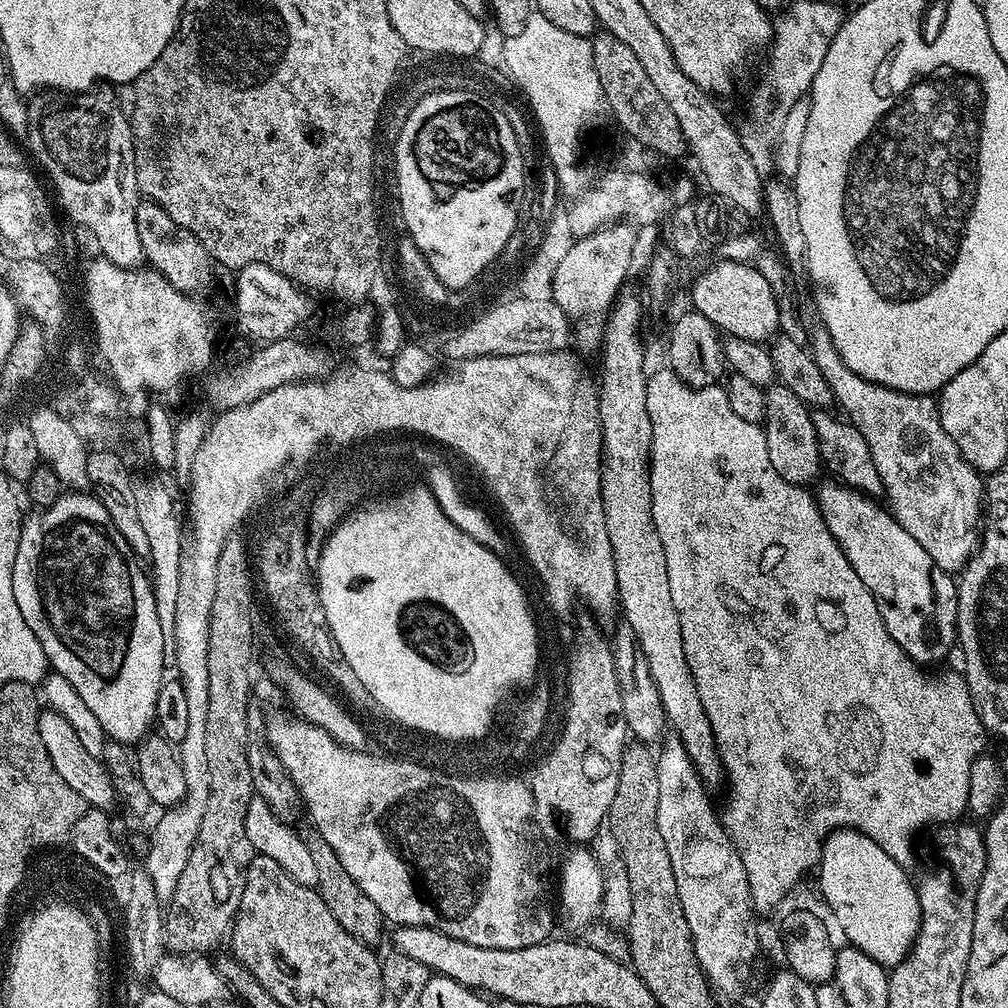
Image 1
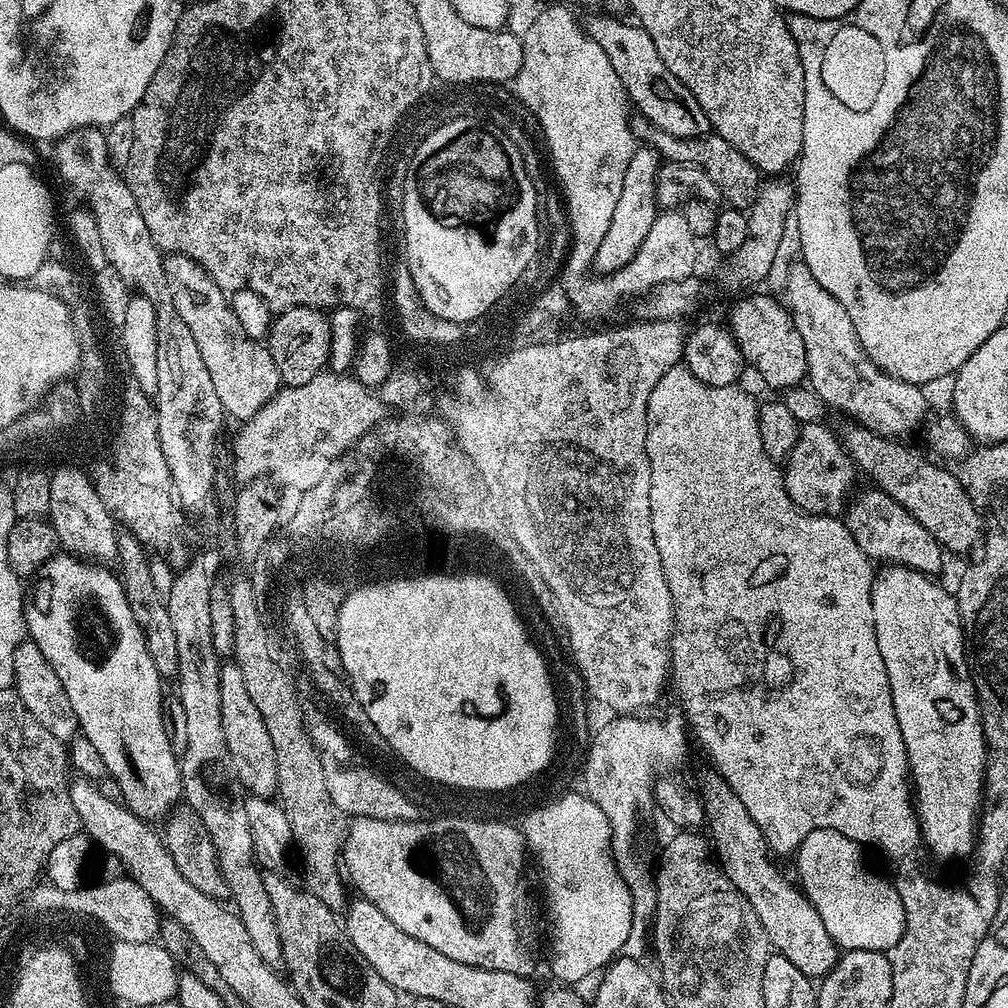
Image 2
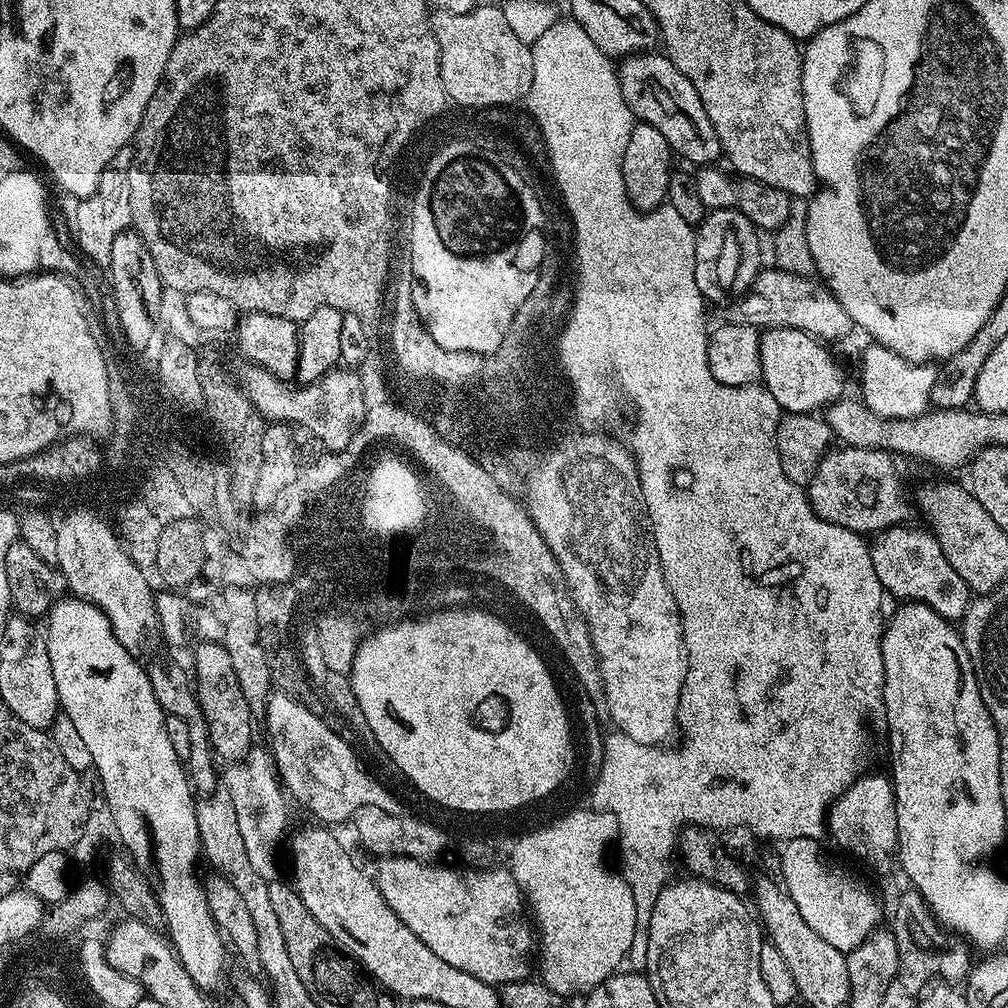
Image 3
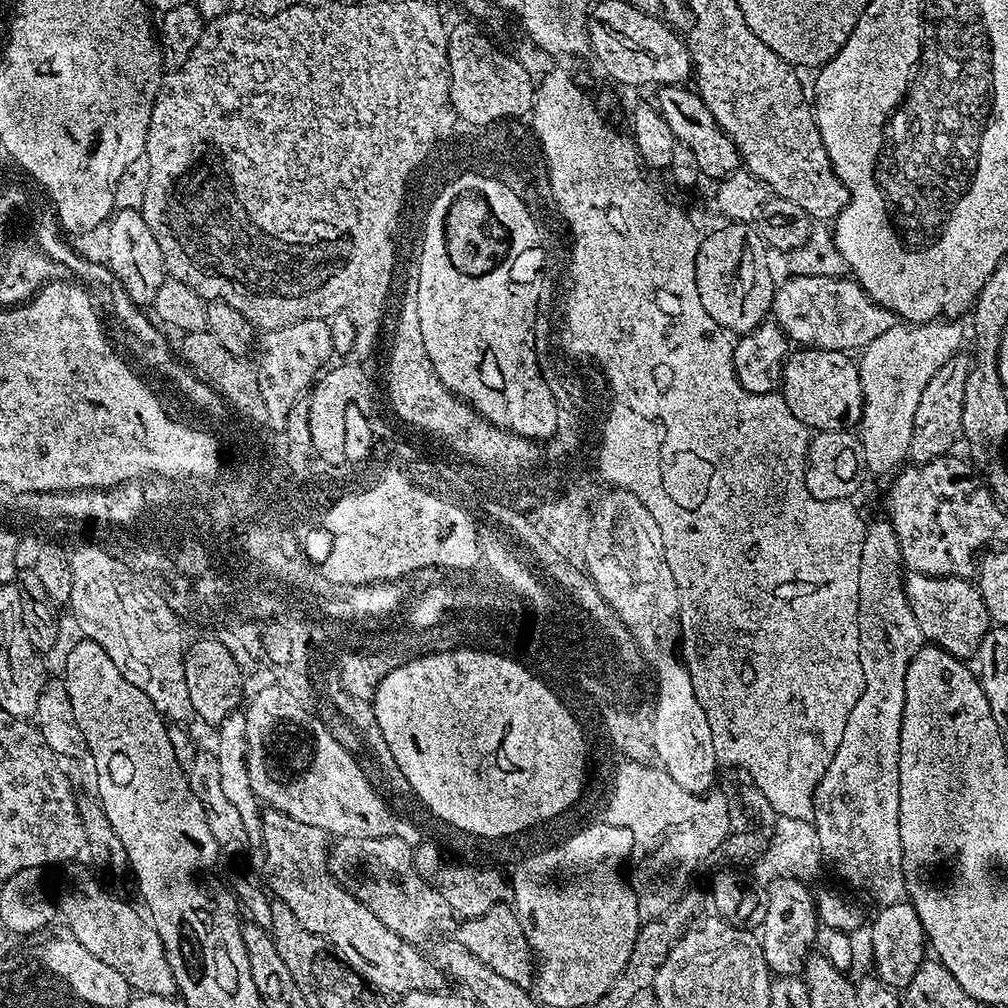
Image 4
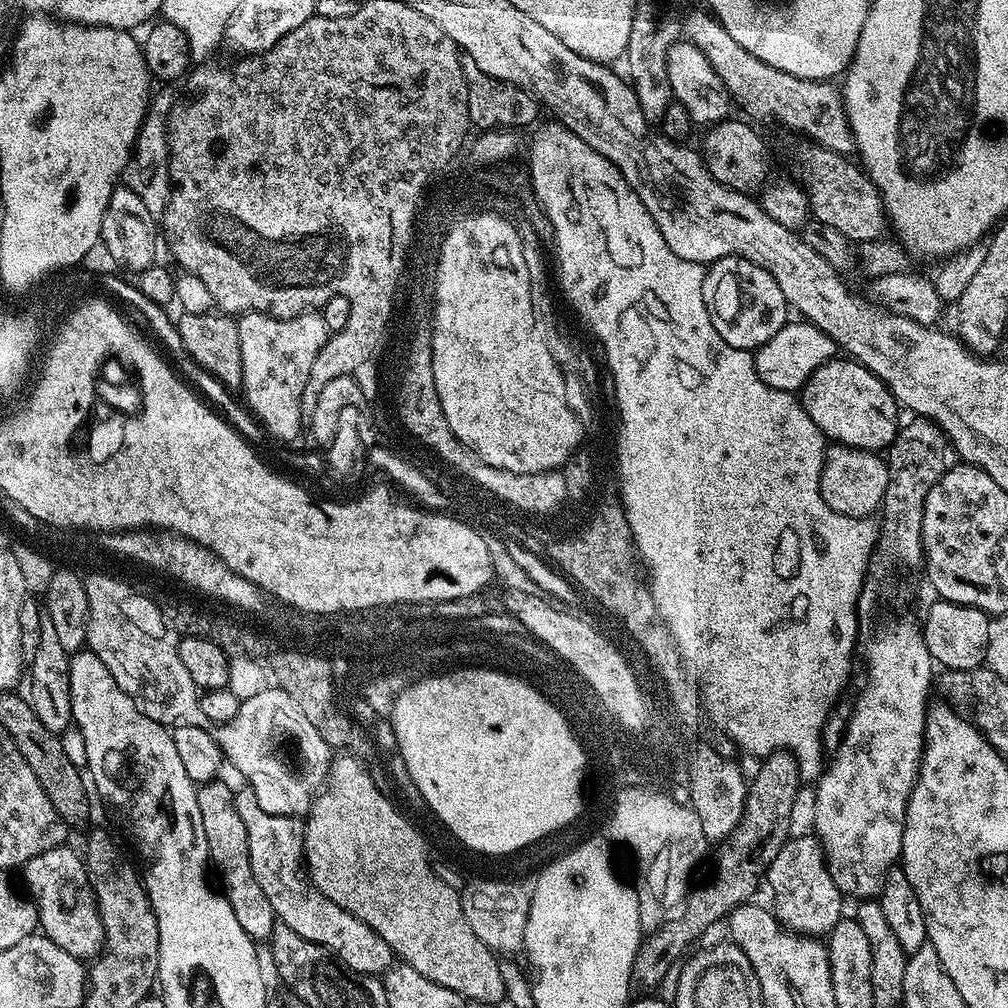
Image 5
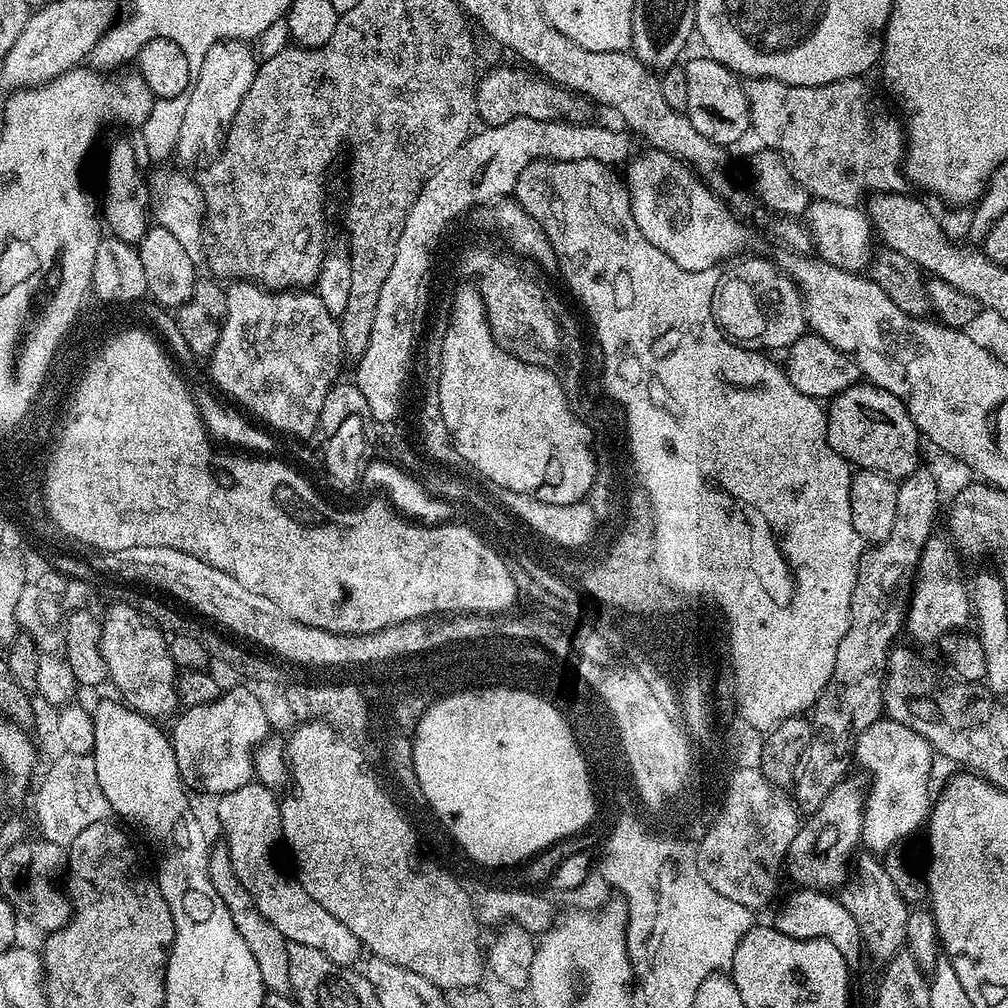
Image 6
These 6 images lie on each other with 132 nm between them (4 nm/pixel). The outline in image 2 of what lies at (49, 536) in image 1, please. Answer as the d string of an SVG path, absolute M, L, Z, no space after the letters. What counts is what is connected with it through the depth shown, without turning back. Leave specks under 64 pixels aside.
M55 554L50 557L35 573L34 579L31 581L31 583L33 582L32 592L30 588L30 595L24 605L24 626L27 635L38 646L38 650L42 650L42 654L46 654L46 662L50 662L50 666L54 666L54 674L58 674L58 678L62 681L62 687L66 689L66 698L70 698L70 706L74 706L74 714L78 714L80 732L98 749L98 754L102 754L102 762L106 762L109 777L118 786L119 799L124 807L142 820L160 822L181 803L180 762L174 754L174 750L170 750L170 742L167 740L166 730L162 726L162 706L164 705L162 691L160 692L162 677L158 674L158 670L154 666L154 658L146 646L144 631L140 629L134 618L134 610L126 598L124 585L120 583L119 575L113 569L111 572L108 568L110 567L89 562L87 559L73 554Z

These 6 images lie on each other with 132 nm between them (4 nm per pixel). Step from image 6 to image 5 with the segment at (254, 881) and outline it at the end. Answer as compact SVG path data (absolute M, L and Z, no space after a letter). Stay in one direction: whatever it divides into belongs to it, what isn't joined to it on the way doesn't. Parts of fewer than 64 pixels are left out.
M237 787L235 794L236 809L242 822L246 822L248 861L277 921L290 926L294 934L302 934L302 938L329 948L345 966L356 972L374 977L387 972L394 963L390 946L386 946L386 942L382 942L366 922L330 902L330 898L326 898L326 894L322 894L308 879L304 865L304 820L295 816L266 814L266 810L258 806L258 798L250 787Z

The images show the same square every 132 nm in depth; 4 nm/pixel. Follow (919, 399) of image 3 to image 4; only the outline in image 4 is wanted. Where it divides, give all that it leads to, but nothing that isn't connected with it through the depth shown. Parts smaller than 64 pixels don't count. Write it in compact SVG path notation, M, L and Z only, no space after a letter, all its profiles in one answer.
M952 318L927 320L925 324L909 323L908 328L901 336L892 332L884 333L874 338L866 345L858 356L860 370L860 382L862 384L862 398L864 409L860 415L858 425L858 447L862 457L862 464L876 476L891 477L908 460L910 450L910 434L914 426L914 410L918 410L918 398L922 398L922 390L926 390L926 382L934 378L934 374L950 358L961 351L963 342L966 340L966 328Z

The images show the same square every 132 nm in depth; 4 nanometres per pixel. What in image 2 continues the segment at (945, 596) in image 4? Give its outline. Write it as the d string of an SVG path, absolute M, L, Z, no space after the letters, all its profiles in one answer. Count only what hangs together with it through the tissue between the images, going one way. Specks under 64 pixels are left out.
M868 486L865 492L860 492L856 497L853 495L847 501L846 511L843 513L842 522L850 530L850 534L868 558L882 564L900 564L905 568L912 568L924 575L937 575L942 566L944 551L930 530L918 522L894 498L880 491L875 486Z

